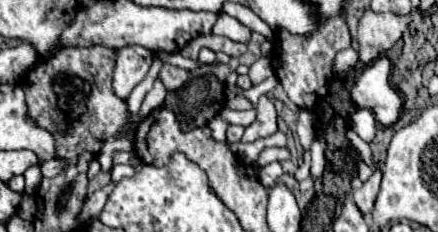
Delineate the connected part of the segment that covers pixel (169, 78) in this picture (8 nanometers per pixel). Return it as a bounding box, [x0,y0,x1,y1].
[158,63,188,91]

